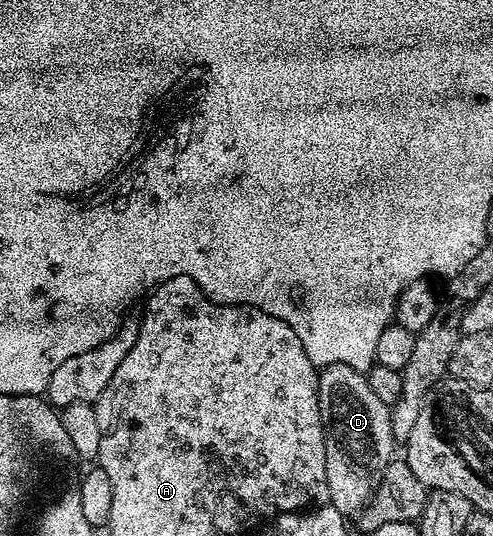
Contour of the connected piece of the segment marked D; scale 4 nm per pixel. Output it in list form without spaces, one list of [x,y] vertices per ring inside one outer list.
[[[329,364],[318,371],[319,411],[325,432],[325,476],[329,476],[330,505],[345,516],[358,515],[375,494],[383,481],[385,468],[396,457],[397,443],[391,428],[391,411],[381,400],[377,400],[373,388],[369,388],[367,375],[362,370],[349,368],[349,364]]]

